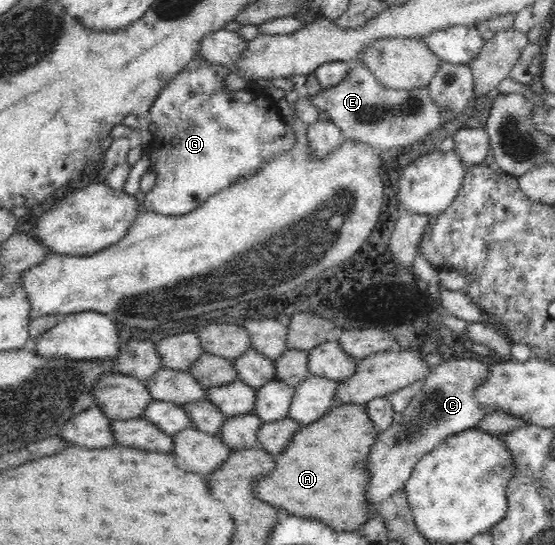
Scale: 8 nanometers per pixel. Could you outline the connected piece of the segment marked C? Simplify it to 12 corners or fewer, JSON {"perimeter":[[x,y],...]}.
{"perimeter":[[490,366],[433,368],[367,462],[369,514],[415,465],[490,412],[476,389]]}

